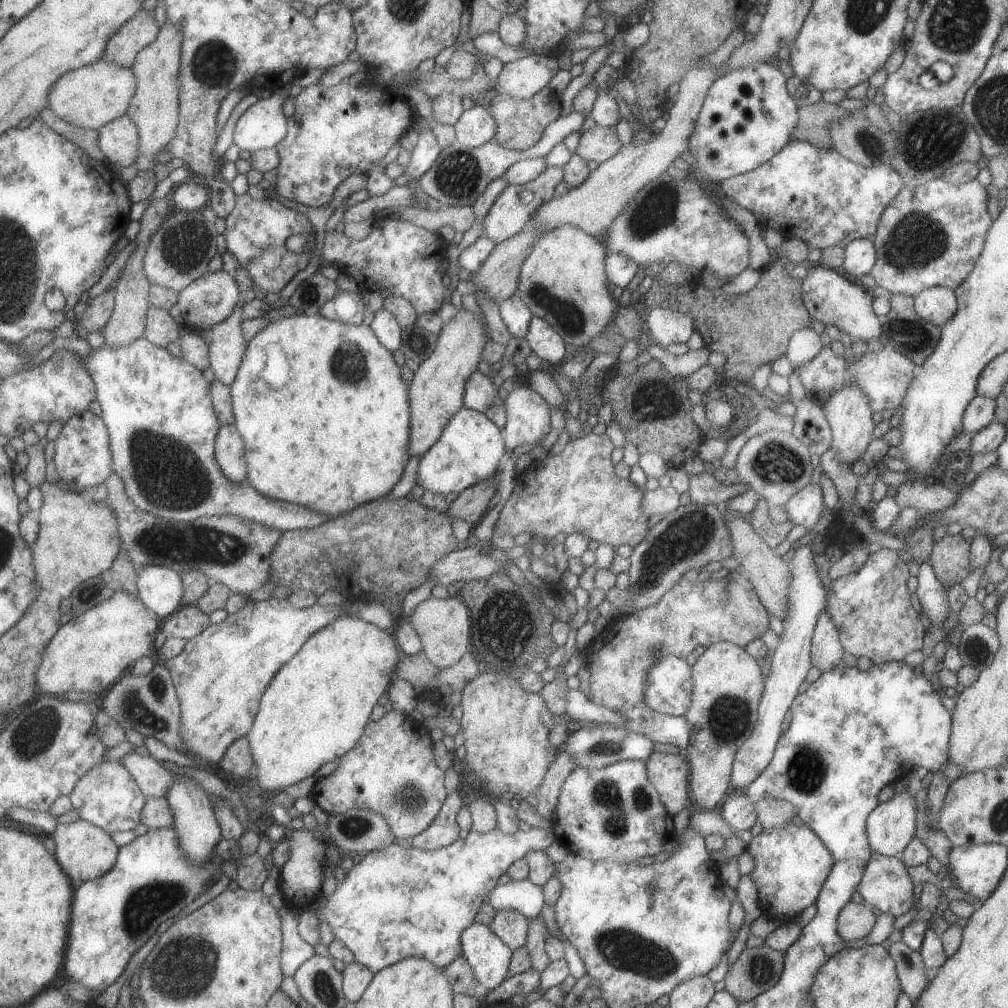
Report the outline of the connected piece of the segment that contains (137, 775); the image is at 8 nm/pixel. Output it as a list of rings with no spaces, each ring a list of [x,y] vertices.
[[[131,751],[121,757],[119,762],[133,777],[145,798],[164,798],[167,785],[175,774],[163,768],[158,760]]]

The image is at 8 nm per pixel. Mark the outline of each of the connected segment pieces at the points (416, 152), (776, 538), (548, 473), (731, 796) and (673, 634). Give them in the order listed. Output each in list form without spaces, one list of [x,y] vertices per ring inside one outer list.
[[[429,127],[423,128],[410,152],[410,163],[404,168],[405,174],[418,179],[433,164],[440,149]]]
[[[759,497],[751,512],[751,523],[755,534],[771,549],[786,538],[787,533],[792,527],[792,522],[785,521],[784,523],[775,523],[767,510],[769,509],[768,502]]]
[[[589,433],[569,440],[563,450],[557,454],[547,453],[545,458],[531,463],[517,471],[516,485],[498,514],[494,528],[501,535],[514,537],[521,532],[528,532],[548,538],[556,534],[571,534],[573,531],[583,533],[590,540],[612,546],[615,550],[621,544],[632,548],[646,537],[648,516],[640,509],[643,494],[627,479],[620,479],[614,471],[614,462],[610,454],[614,449],[611,440],[605,435]]]
[[[730,792],[719,806],[720,815],[736,831],[750,829],[756,820],[754,802],[742,792]]]
[[[737,569],[730,570],[723,578],[709,578],[704,581],[679,579],[659,600],[648,607],[623,614],[608,622],[593,642],[585,648],[585,666],[589,671],[589,694],[587,698],[596,705],[604,706],[620,713],[644,704],[644,681],[646,672],[655,661],[667,655],[685,657],[695,646],[709,646],[719,641],[729,641],[741,648],[769,629],[768,612],[760,604],[758,594],[749,579]]]

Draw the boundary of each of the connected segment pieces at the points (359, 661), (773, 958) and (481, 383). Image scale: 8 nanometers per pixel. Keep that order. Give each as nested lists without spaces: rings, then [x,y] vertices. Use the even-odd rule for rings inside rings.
[[[352,615],[335,620],[307,637],[301,648],[277,670],[261,695],[258,711],[246,734],[257,768],[258,787],[262,793],[278,793],[286,786],[311,776],[322,764],[343,756],[353,748],[368,723],[371,708],[386,693],[401,652],[393,632]]]
[[[765,945],[745,947],[724,976],[724,989],[739,1003],[752,1000],[769,990],[780,977],[784,953]]]
[[[477,370],[473,371],[465,381],[462,401],[463,407],[483,413],[500,429],[505,426],[504,401],[497,397],[492,378]]]

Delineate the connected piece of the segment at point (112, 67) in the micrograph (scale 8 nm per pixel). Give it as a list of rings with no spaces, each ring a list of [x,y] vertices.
[[[101,57],[93,64],[62,74],[49,89],[48,108],[73,126],[95,130],[126,114],[135,89],[136,76],[131,68]]]

